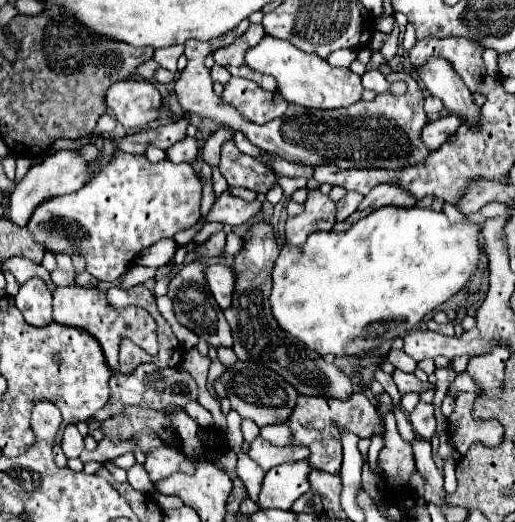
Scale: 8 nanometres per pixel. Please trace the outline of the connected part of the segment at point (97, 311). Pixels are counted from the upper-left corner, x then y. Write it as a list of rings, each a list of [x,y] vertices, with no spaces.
[[[57,286],[57,290],[53,292],[53,320],[57,324],[65,324],[65,326],[81,328],[81,330],[89,332],[103,348],[105,362],[109,364],[109,370],[113,374],[119,374],[119,344],[123,338],[129,338],[133,344],[137,344],[139,348],[143,348],[149,354],[157,354],[155,320],[151,318],[151,314],[147,310],[135,308],[135,306],[115,310],[109,306],[105,292],[99,288],[81,288],[81,286],[63,288],[63,286]]]

